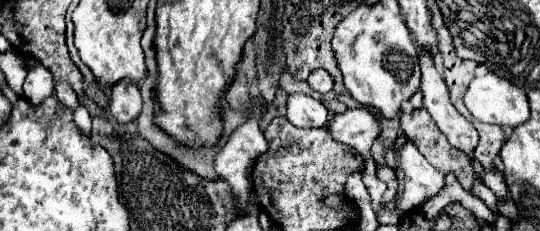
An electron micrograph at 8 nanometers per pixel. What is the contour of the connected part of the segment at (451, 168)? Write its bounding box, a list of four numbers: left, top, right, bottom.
[400,108,478,190]

